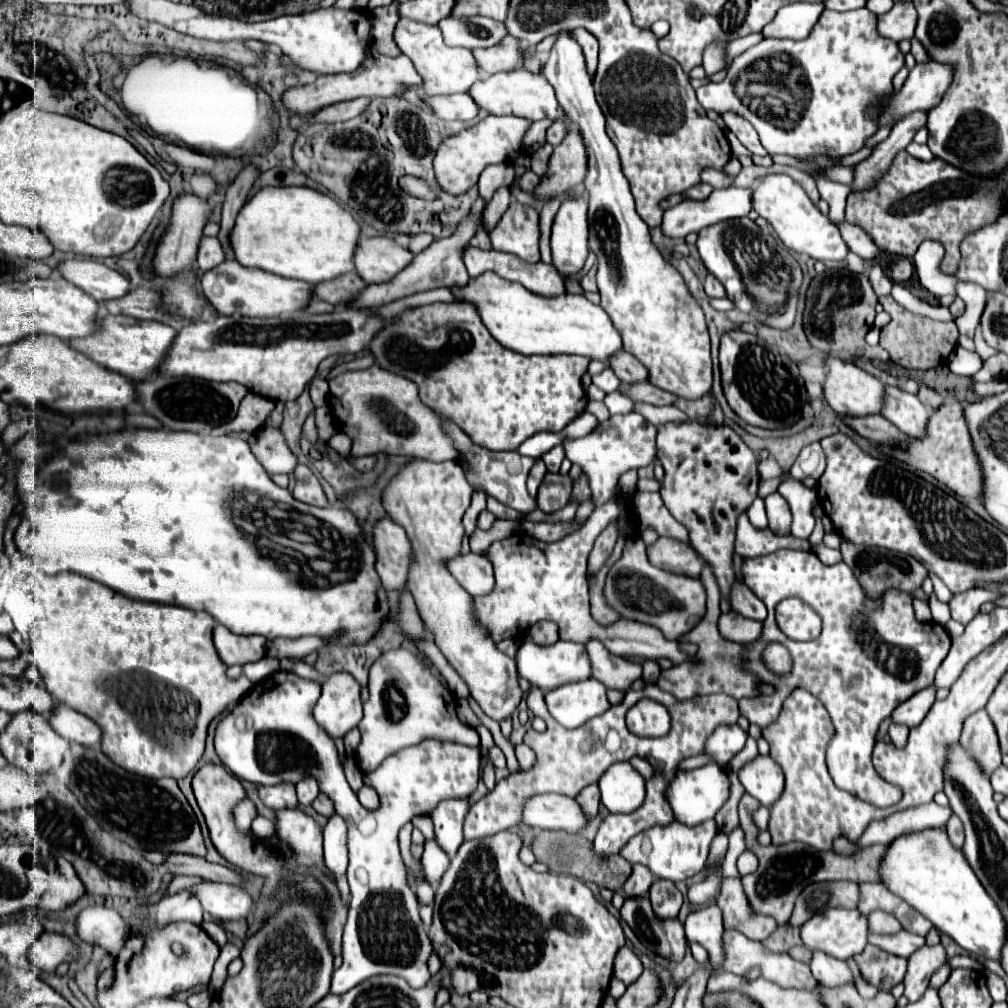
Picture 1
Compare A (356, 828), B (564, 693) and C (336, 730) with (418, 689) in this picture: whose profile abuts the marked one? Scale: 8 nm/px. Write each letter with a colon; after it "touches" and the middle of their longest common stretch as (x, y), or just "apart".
A: touches (418, 744)
B: apart
C: touches (361, 714)

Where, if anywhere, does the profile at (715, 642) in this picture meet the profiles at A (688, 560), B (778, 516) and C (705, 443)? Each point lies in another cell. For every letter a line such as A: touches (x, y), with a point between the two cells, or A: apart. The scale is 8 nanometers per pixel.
A: touches (701, 570)
B: apart
C: touches (715, 576)

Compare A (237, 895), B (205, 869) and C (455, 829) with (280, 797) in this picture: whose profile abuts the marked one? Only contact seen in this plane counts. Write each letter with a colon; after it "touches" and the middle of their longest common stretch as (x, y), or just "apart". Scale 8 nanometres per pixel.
A: apart
B: apart
C: apart

